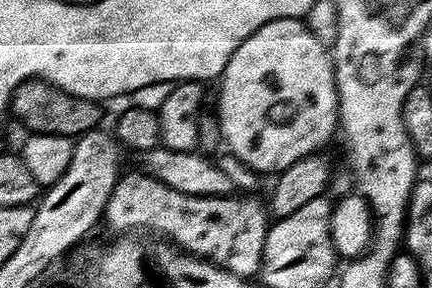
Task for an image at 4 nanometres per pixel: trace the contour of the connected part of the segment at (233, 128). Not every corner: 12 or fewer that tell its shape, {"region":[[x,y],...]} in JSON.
{"region":[[307,22],[234,49],[220,134],[257,173],[337,134],[336,68]]}

